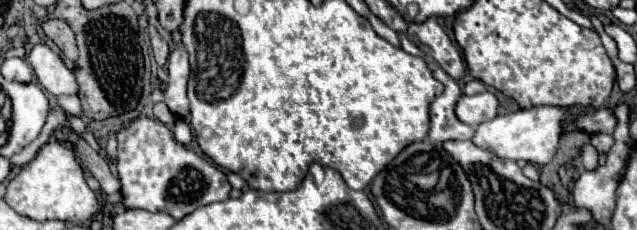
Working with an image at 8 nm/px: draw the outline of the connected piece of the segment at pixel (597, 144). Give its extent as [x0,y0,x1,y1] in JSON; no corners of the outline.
[591,133,615,153]

